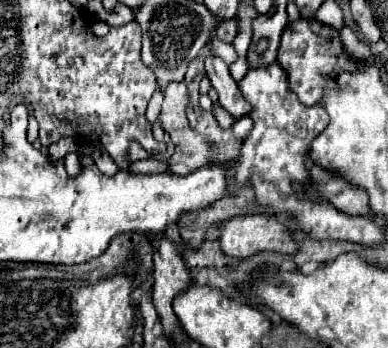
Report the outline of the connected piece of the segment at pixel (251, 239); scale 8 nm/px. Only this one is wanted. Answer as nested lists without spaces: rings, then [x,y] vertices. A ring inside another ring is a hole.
[[[265,210],[255,212],[255,214],[235,216],[223,224],[219,224],[219,244],[221,244],[221,252],[225,256],[233,256],[233,258],[247,258],[261,250],[275,250],[281,254],[295,252],[295,244],[291,240],[289,230],[285,228],[285,224],[273,212],[265,212]]]

